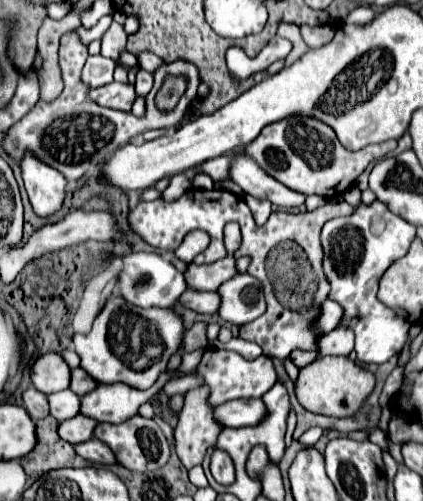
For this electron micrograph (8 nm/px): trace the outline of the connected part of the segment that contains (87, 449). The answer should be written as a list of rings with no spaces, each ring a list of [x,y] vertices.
[[[90,439],[86,443],[78,443],[76,445],[76,453],[80,457],[84,457],[90,463],[98,463],[98,465],[116,465],[118,461],[114,459],[114,453],[110,451],[110,447],[106,447],[106,443],[98,441],[98,439]]]

